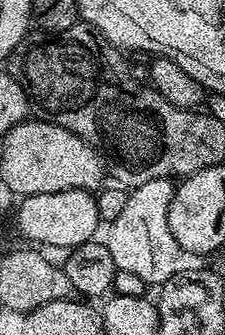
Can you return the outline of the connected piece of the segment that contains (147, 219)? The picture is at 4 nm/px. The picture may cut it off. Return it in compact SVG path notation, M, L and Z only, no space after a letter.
M169 178L144 181L144 185L133 188L120 217L109 223L110 232L104 236L115 268L124 273L133 273L147 285L168 282L183 266L184 252L179 247L176 237L172 237L172 229L168 227L168 209L172 205L175 186L175 180Z

